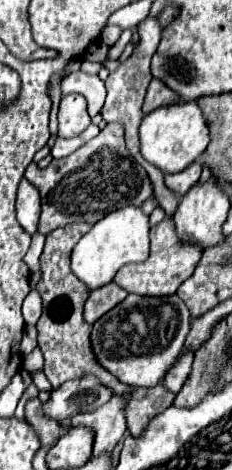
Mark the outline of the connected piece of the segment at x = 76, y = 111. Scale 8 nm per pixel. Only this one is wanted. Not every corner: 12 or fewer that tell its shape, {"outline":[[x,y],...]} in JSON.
{"outline":[[86,99],[60,101],[58,137],[76,137],[90,125]]}

